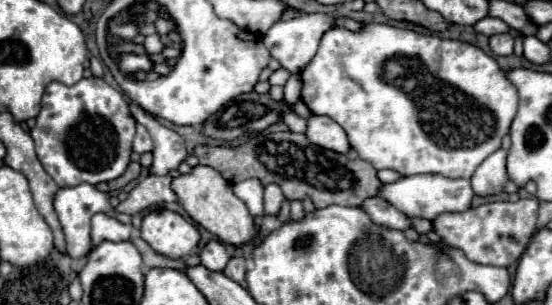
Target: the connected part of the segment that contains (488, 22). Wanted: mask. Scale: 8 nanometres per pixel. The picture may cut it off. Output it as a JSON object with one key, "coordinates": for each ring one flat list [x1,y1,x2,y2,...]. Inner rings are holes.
{"coordinates":[[484,17,480,19,478,23,474,23,474,29,482,35,496,35,496,33,506,33,508,31,508,25,500,19,494,19,494,17]]}

